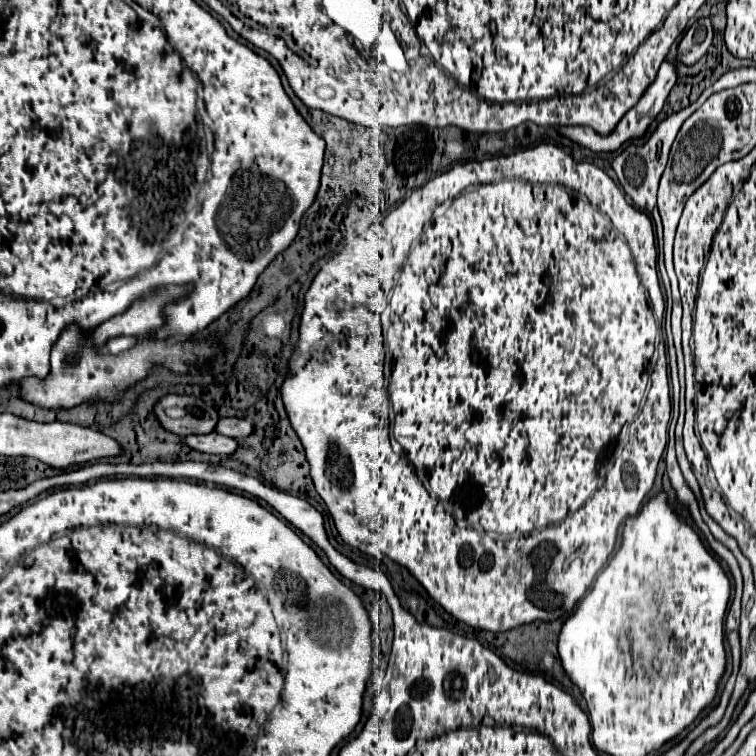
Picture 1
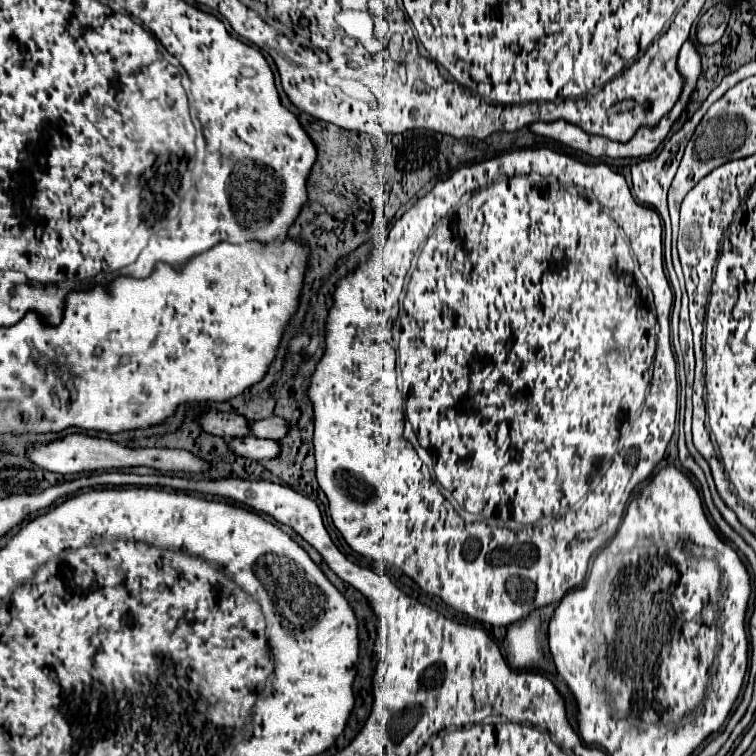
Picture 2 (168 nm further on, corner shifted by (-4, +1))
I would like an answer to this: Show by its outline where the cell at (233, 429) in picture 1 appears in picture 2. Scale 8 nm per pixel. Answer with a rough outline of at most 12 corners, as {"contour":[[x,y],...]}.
{"contour":[[270,416],[250,422],[256,438],[280,440],[288,426],[282,418]]}

